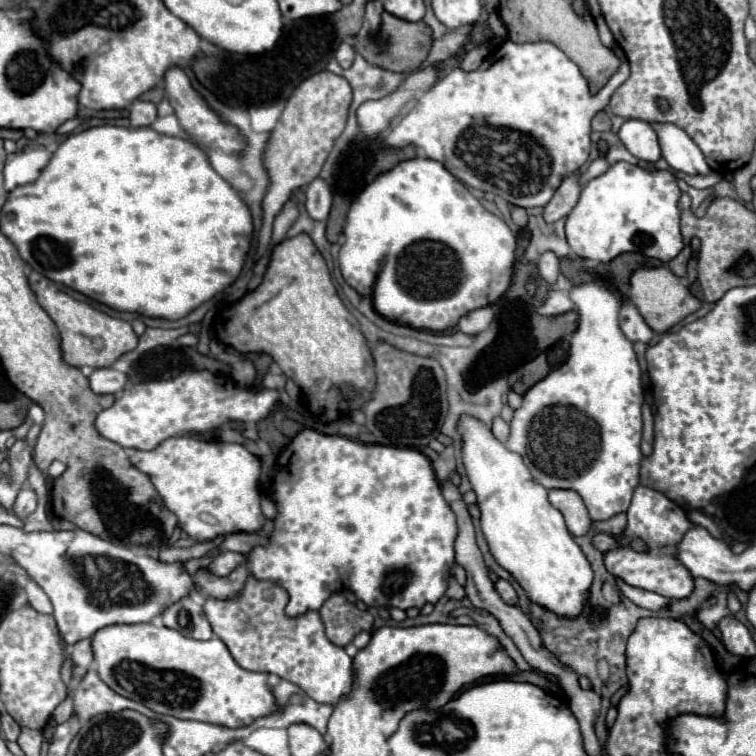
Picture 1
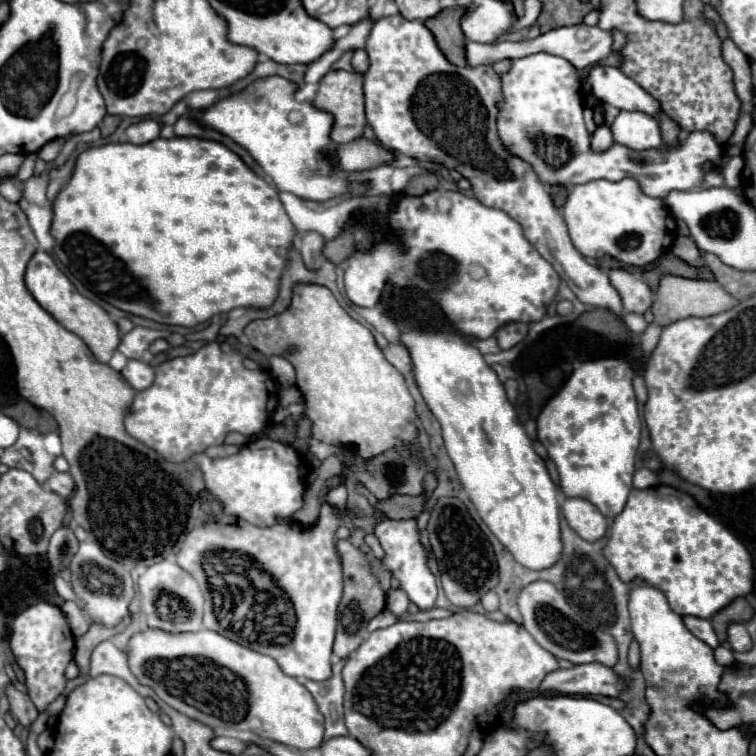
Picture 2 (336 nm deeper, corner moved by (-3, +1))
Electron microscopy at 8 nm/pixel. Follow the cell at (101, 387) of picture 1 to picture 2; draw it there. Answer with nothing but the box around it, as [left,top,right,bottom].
[121,360,155,390]

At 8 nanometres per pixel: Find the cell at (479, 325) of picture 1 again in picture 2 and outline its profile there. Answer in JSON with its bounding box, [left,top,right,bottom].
[495,322,527,350]

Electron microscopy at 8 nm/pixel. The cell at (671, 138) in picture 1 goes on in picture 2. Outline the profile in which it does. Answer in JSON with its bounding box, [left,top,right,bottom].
[587,66,661,118]

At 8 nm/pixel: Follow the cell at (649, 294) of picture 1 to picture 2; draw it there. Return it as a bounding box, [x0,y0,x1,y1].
[651,274,737,326]

